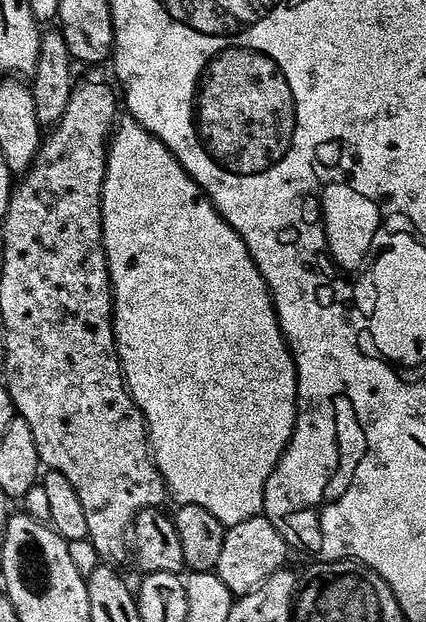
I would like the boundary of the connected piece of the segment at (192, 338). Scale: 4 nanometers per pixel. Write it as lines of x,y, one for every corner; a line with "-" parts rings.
124,118
119,121
118,127
110,140
108,168
104,172
104,189
100,195
100,238
104,241
104,257
108,259
108,278
112,285
112,337
116,340
116,353
120,359
120,367
126,377
126,387
132,393
132,399
136,401
140,411
144,414
144,423
150,441
152,458
156,468
164,478
164,483
171,499
173,496
176,502
180,504
202,506
202,510
210,510
210,514
214,514
214,518
218,518
218,522
222,522
225,526
246,522
246,518
254,518
261,515
264,511
264,487
268,481
268,476
274,470
276,463
280,461
280,456
284,453
285,448
288,447
288,442
292,438
292,430
296,426
296,414
298,411
296,406
296,362
292,358
292,352
288,349
287,342
284,341
284,333
280,330
280,324
276,321
276,314
272,306
272,294
268,290
268,283
264,281
258,266
252,261
252,255
248,253
248,248
244,245
244,239
224,220
220,219
220,214
212,207
211,200
202,195
200,185
177,162
170,149
164,145
164,141
159,136
153,136
152,133
131,118

